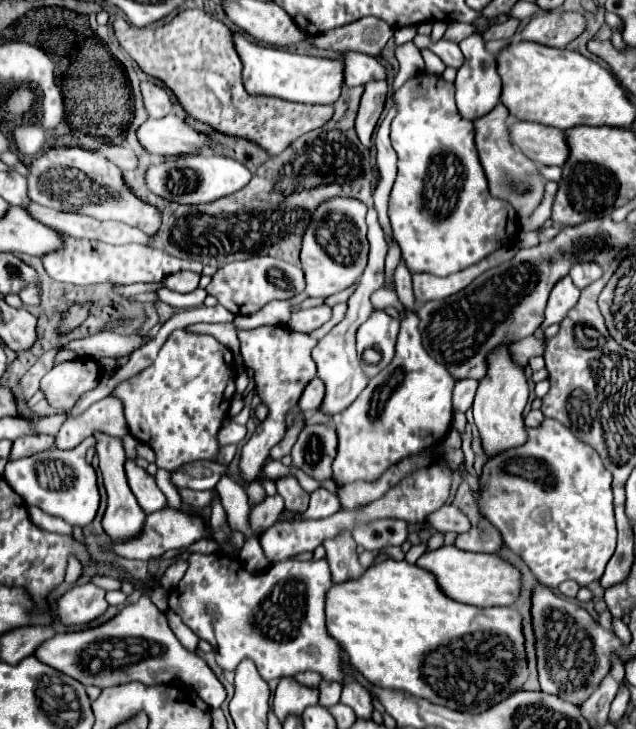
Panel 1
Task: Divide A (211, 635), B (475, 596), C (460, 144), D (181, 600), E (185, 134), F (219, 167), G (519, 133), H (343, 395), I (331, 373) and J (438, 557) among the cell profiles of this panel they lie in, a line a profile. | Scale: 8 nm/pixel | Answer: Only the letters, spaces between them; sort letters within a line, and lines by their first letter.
A D
B J
C
E
F
G
H I

